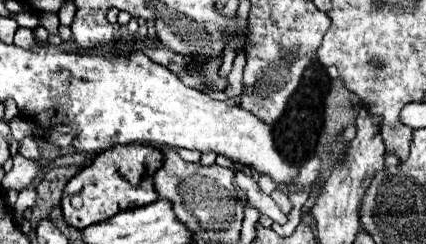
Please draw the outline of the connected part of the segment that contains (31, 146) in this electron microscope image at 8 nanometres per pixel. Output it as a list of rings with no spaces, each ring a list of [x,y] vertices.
[[[27,137],[18,143],[18,153],[27,159],[39,160],[37,144],[35,144],[35,140],[31,137]]]

